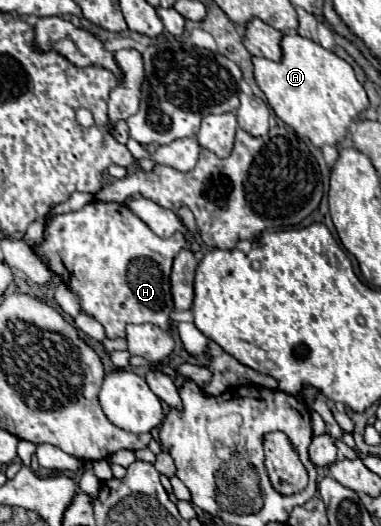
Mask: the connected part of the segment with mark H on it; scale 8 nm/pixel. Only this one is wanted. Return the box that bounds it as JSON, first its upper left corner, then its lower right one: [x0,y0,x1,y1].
[39,201,187,339]

